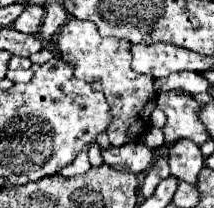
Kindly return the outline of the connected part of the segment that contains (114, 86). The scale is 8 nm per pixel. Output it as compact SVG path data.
M68 18L68 22L62 26L56 38L58 50L62 60L76 66L74 76L80 80L86 80L96 90L104 92L110 108L112 108L112 124L108 128L108 136L112 146L122 146L126 142L138 140L150 122L150 112L156 106L156 92L152 88L154 78L138 74L130 68L130 42L124 38L102 38L98 34L98 28L92 22Z

